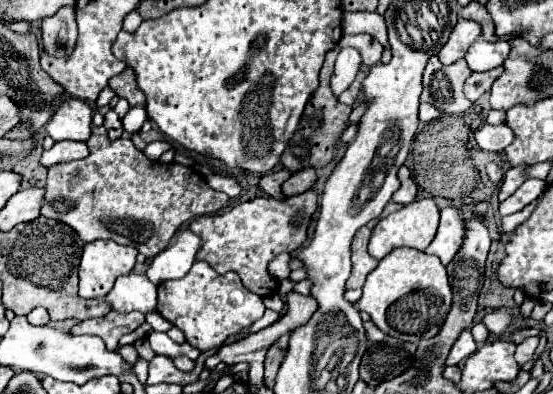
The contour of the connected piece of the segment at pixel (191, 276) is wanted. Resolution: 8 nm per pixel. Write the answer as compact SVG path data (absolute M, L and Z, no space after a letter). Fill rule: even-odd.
M195 262L179 280L165 280L157 286L157 312L181 328L187 342L201 352L221 346L229 336L247 328L265 312L261 296L249 292L235 272L217 274L207 262Z

